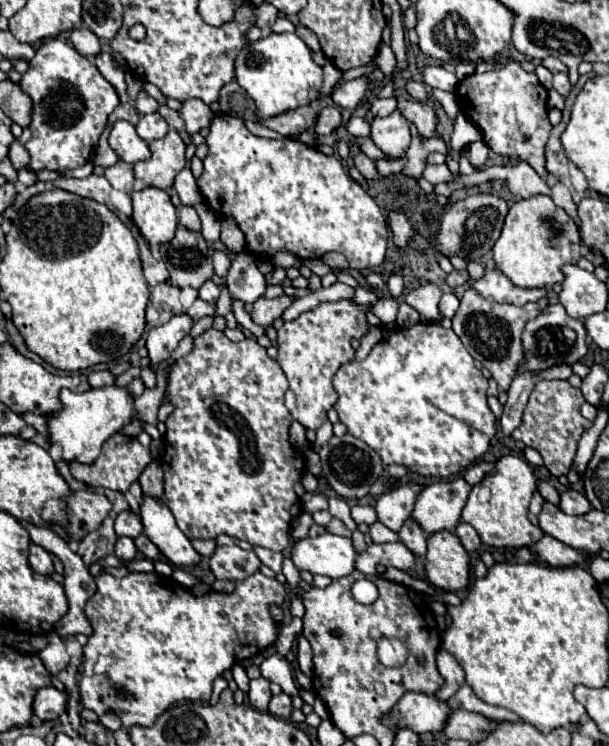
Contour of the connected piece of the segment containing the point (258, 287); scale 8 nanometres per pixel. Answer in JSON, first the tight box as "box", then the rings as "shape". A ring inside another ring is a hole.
{"box":[225,254,267,302],"shape":[[[237,254],[227,272],[225,282],[231,292],[231,298],[239,298],[243,302],[259,300],[267,288],[265,276],[261,274],[251,254]]]}

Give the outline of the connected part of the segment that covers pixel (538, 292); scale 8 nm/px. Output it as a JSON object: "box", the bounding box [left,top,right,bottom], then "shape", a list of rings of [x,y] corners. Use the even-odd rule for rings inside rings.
{"box":[473,268,547,306],"shape":[[[485,268],[485,274],[473,284],[473,288],[487,300],[509,302],[515,306],[523,306],[527,302],[537,302],[547,294],[545,288],[523,290],[523,288],[515,286],[505,274],[499,274],[497,268]]]}

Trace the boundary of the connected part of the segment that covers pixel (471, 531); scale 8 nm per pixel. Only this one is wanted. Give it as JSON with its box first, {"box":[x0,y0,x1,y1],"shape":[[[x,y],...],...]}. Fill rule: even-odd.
{"box":[457,522,481,552],"shape":[[[459,522],[459,526],[457,526],[457,536],[459,536],[459,540],[461,540],[461,544],[465,546],[467,552],[473,552],[473,550],[477,550],[477,548],[481,546],[479,534],[477,534],[475,528],[473,528],[471,524],[467,524],[467,522]]]}

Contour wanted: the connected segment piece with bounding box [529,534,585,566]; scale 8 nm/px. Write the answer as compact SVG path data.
M547 534L539 542L531 544L529 550L533 552L535 558L547 562L549 566L571 566L571 564L577 564L577 562L585 560L585 554L575 552L567 544L555 540L555 538L547 536Z

